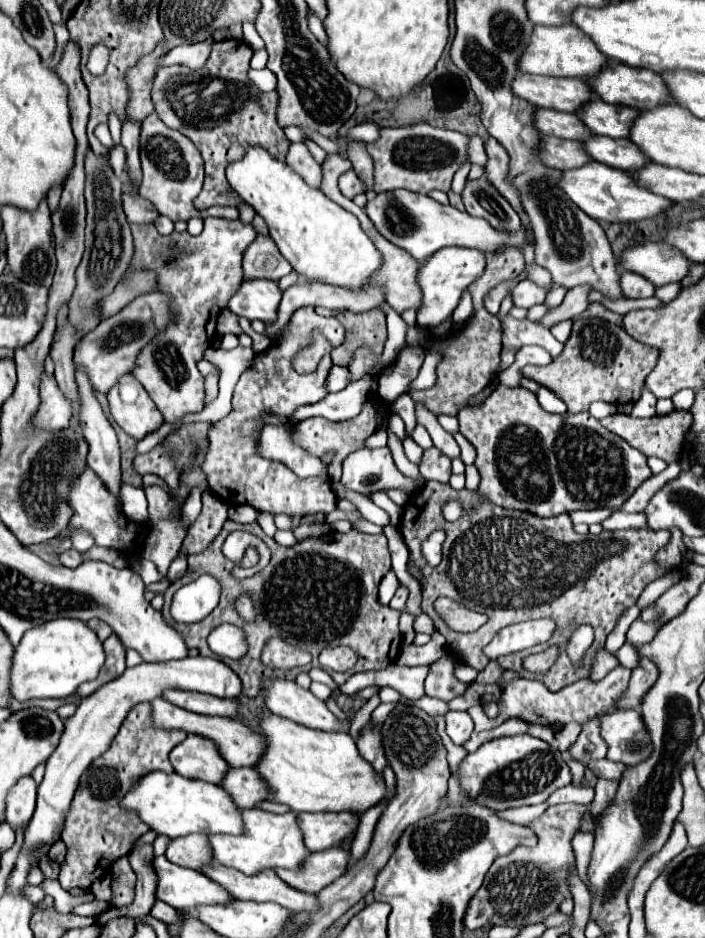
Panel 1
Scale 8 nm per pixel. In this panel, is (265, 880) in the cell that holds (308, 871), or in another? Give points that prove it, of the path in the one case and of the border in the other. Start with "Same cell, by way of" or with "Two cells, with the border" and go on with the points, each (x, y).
Two cells, with the border (274, 870), (277, 876), (291, 888), (299, 892), (315, 895)

